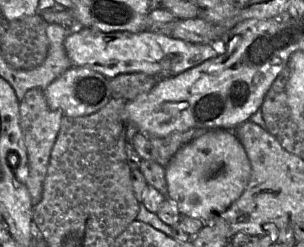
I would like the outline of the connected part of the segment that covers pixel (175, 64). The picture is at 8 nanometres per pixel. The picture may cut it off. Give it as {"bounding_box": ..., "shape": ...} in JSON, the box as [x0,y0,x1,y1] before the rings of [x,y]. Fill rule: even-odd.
{"bounding_box":[64,26,218,80],"shape":[[[78,26],[67,36],[64,49],[73,67],[89,68],[109,80],[129,73],[144,73],[158,80],[167,79],[218,56],[212,44],[191,43],[148,30],[105,33]]]}

